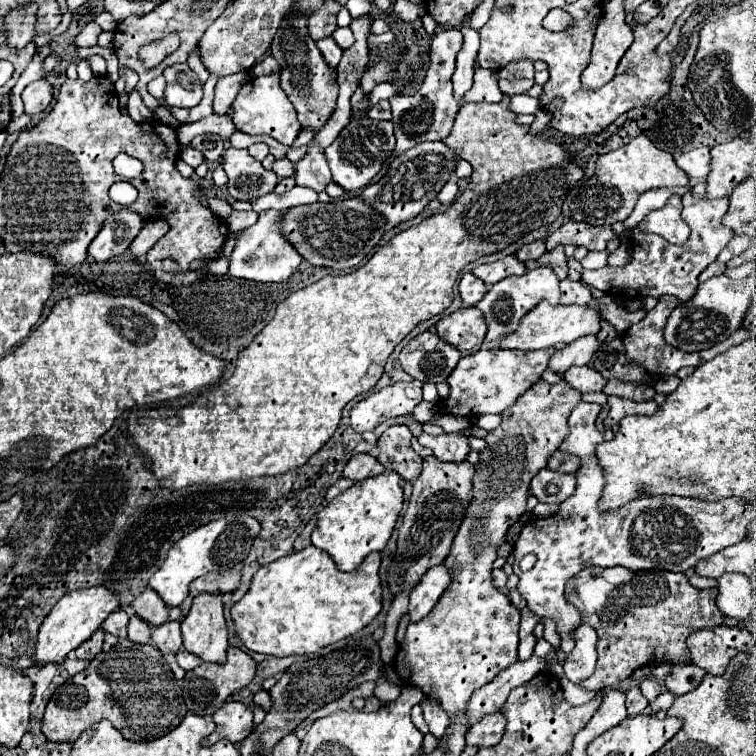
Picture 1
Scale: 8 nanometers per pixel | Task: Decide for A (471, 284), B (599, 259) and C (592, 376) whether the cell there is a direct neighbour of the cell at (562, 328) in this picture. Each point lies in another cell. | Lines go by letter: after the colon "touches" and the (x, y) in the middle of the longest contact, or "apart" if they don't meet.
A: apart
B: apart
C: apart

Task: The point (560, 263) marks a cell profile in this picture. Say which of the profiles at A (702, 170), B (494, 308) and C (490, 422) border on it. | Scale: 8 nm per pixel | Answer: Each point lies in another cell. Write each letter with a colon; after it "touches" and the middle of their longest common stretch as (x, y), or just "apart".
A: apart
B: touches (554, 270)
C: apart

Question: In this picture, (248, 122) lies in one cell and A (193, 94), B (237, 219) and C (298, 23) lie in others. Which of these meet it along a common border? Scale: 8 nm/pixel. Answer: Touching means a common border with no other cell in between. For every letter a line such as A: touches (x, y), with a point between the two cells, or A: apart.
A: apart
B: apart
C: touches (289, 100)

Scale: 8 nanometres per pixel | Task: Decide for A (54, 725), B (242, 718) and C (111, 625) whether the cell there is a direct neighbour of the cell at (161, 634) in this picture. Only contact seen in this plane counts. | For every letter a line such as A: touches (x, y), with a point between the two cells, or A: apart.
A: touches (157, 648)
B: apart
C: apart

